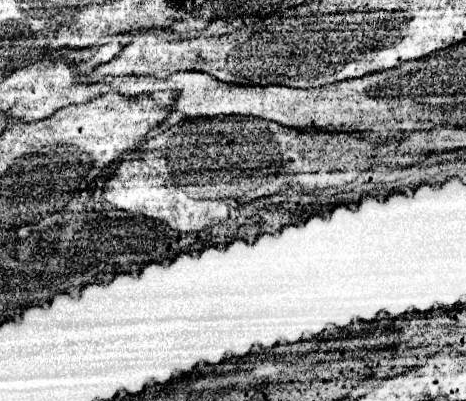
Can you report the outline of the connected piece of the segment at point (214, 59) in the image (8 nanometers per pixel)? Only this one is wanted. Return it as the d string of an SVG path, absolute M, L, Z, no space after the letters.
M135 33L131 37L131 43L125 45L117 57L113 57L105 65L97 65L91 73L83 75L81 81L95 83L105 75L151 75L157 79L165 79L177 71L201 71L229 83L229 35L211 37L211 39L197 37L197 39L171 41L155 33Z

